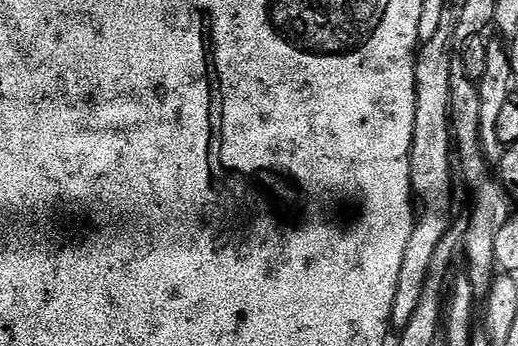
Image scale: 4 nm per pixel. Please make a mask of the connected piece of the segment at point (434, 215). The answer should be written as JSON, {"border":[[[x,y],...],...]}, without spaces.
{"border":[[[446,18],[439,19],[438,27],[433,29],[430,41],[423,43],[416,53],[414,73],[416,74],[416,122],[412,130],[412,150],[410,151],[410,191],[416,205],[416,219],[412,230],[412,239],[408,241],[408,250],[404,253],[404,262],[400,266],[400,282],[396,282],[396,299],[392,301],[391,325],[400,330],[408,326],[416,305],[420,302],[420,294],[424,292],[424,282],[428,282],[428,274],[432,266],[432,254],[436,254],[436,246],[444,242],[444,234],[448,234],[454,216],[454,184],[450,181],[452,172],[452,125],[450,123],[450,91],[452,90],[452,70],[449,52],[452,43],[452,24]]]}

